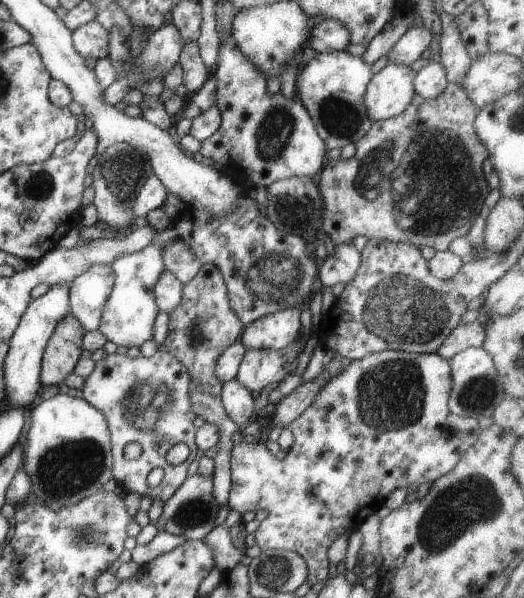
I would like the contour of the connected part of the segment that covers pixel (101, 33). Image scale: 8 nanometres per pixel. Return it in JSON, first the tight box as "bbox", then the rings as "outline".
{"bbox":[73,19,109,60],"outline":[[[96,19],[73,30],[76,52],[86,60],[98,60],[108,56],[109,32]]]}

